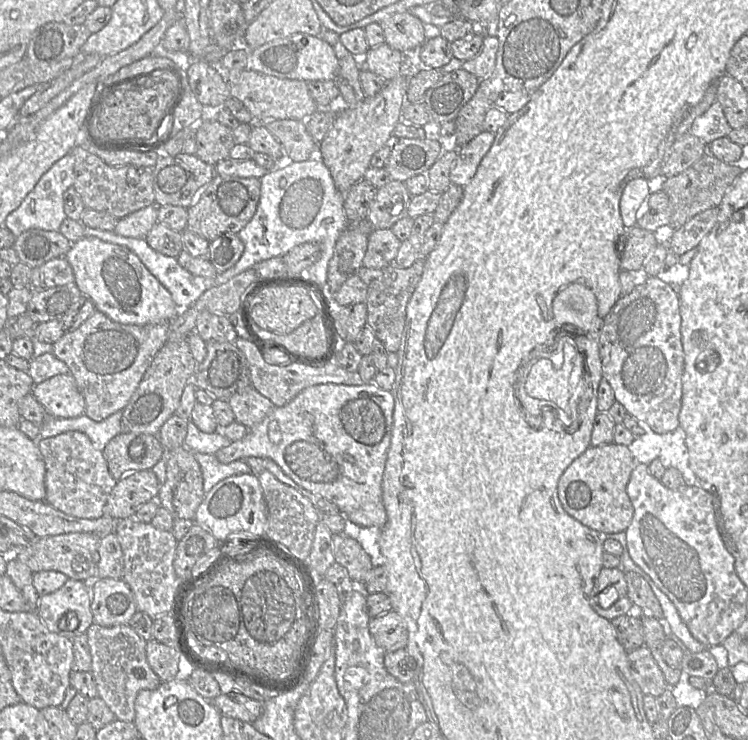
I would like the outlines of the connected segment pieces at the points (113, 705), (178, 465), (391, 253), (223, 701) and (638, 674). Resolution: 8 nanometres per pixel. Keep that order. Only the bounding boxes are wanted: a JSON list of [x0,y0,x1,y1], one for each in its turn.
[[86,624,162,722],[159,445,204,520],[362,228,401,268],[208,692,263,723],[628,646,668,698]]

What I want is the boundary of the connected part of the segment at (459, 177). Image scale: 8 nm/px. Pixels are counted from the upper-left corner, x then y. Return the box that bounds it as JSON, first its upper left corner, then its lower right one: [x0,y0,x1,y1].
[450,131,495,186]

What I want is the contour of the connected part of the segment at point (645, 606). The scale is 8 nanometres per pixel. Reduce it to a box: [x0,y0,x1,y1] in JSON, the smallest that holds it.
[625,571,663,619]

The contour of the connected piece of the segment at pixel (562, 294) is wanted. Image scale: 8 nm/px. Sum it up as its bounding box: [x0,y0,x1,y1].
[552,283,603,338]

